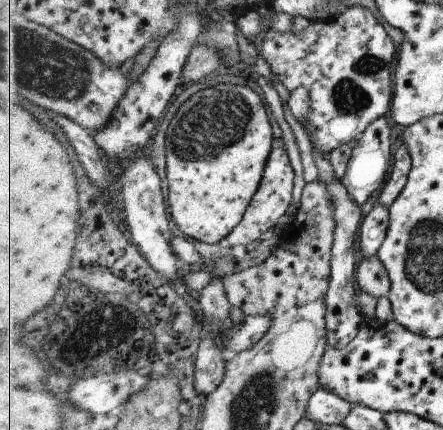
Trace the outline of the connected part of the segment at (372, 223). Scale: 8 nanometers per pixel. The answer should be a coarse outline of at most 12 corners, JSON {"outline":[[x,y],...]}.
{"outline":[[379,204],[360,224],[365,259],[378,256],[390,225],[390,209]]}

